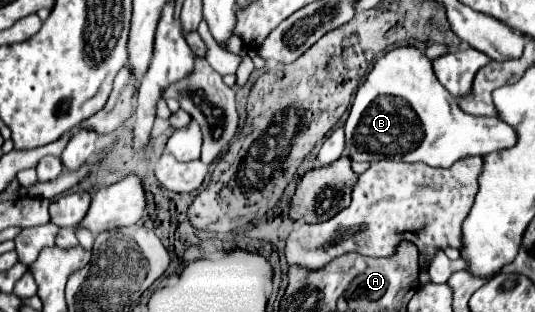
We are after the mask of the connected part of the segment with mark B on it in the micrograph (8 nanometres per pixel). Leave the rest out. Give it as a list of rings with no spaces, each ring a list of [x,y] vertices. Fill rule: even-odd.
[[[397,47],[385,53],[363,85],[345,121],[345,151],[353,161],[375,163],[383,159],[425,163],[431,167],[451,167],[469,155],[487,155],[491,151],[513,147],[515,131],[497,117],[475,117],[461,111],[457,99],[437,81],[431,61],[415,47]]]

